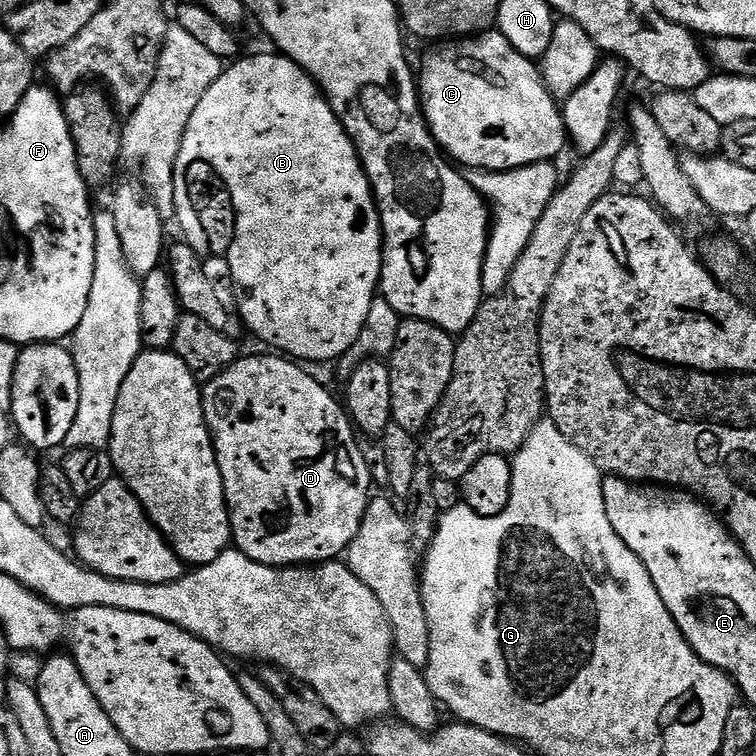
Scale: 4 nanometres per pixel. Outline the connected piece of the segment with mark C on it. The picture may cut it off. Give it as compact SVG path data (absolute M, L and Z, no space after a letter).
M499 30L486 31L479 35L471 35L467 38L457 39L455 42L445 43L443 46L445 46L445 48L440 48L437 52L432 52L425 58L424 69L419 69L418 72L418 87L432 136L436 139L437 145L439 145L457 165L465 164L465 166L460 166L468 170L479 170L482 172L512 172L515 168L525 168L531 164L555 161L557 159L555 156L558 155L564 147L569 147L570 135L567 125L564 124L564 114L561 105L558 103L556 97L552 95L552 91L545 86L544 78L540 75L539 67L537 67L531 59L519 53L504 37L503 33Z

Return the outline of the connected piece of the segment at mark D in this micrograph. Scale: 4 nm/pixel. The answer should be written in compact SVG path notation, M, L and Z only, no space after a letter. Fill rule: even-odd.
M268 354L272 356L248 356L245 358L237 359L236 363L232 364L231 367L227 369L220 376L215 377L214 385L216 388L207 389L206 392L206 415L208 417L208 428L212 431L212 439L216 446L216 456L220 459L220 469L222 470L222 476L224 478L224 493L228 498L228 513L232 515L232 544L240 549L242 554L246 554L246 558L250 558L254 562L259 564L265 564L271 568L291 568L293 566L315 566L318 564L327 564L329 562L335 561L337 558L343 557L347 553L348 548L354 542L354 538L358 534L358 530L362 526L364 521L364 515L368 510L368 505L370 503L370 497L374 492L374 485L371 478L371 470L368 469L365 458L362 456L362 450L360 449L361 441L356 440L358 437L357 429L354 427L347 411L311 376L308 372L303 372L301 365L299 363L293 362L291 359L285 358L280 354Z

